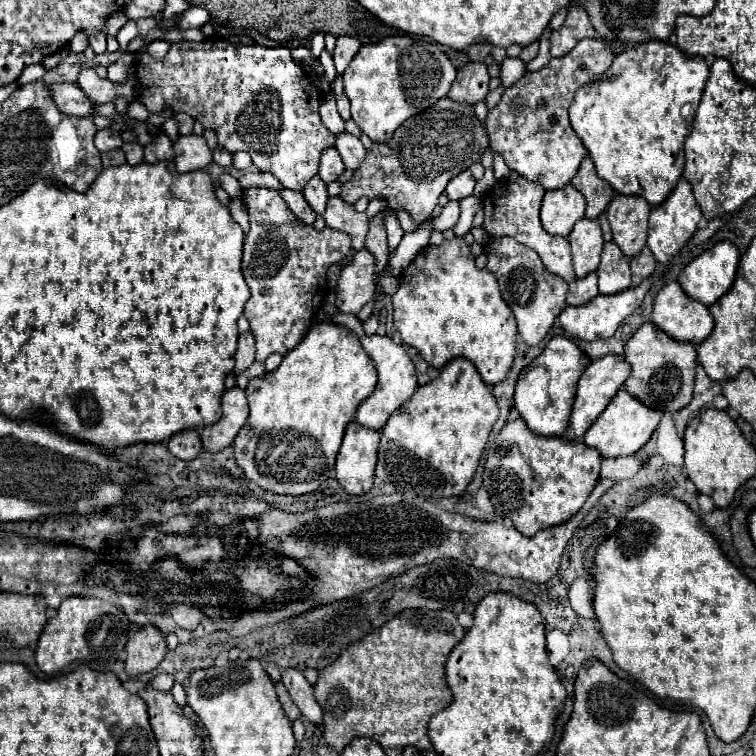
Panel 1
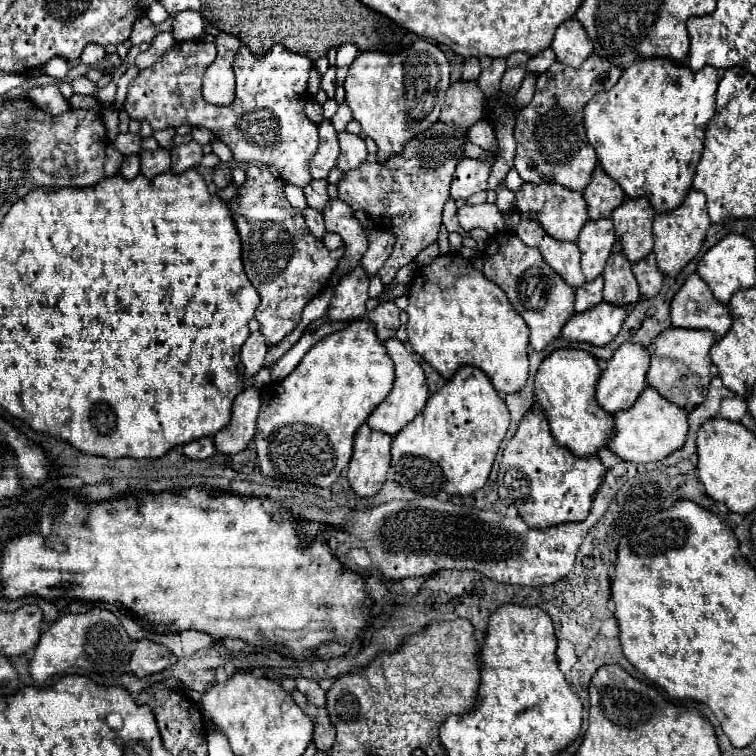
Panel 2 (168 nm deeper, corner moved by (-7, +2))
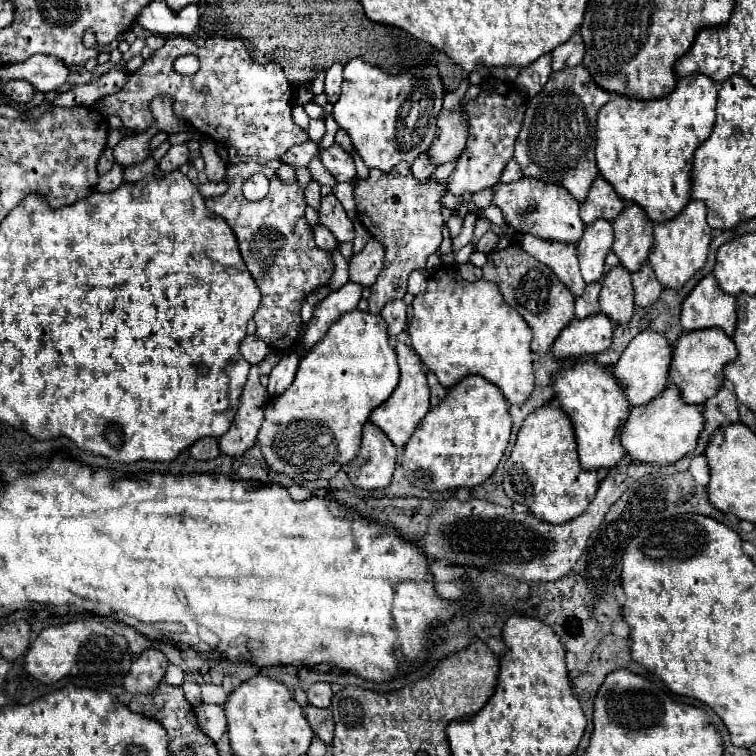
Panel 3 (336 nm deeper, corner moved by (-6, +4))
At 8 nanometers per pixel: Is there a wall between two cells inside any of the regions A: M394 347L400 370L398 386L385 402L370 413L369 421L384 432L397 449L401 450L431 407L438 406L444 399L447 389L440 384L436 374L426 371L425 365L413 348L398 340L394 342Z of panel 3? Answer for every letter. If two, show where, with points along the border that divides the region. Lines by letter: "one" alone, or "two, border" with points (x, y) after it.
A: two, border (427, 371), (425, 376), (429, 392), (428, 400), (431, 406)

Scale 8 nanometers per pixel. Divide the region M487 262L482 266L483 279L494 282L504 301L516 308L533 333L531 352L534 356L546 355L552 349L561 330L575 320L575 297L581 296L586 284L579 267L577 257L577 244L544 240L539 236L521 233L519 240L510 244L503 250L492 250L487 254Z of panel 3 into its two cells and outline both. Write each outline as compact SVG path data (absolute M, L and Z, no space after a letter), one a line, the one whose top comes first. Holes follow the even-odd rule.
M521 233L519 240L522 249L549 266L574 297L583 294L586 284L579 267L577 244L544 240L529 233Z
M516 239L503 250L492 250L487 254L487 262L482 266L483 279L488 282L494 282L498 286L498 291L503 296L504 301L510 304L511 308L516 308L519 316L522 316L528 327L533 333L531 341L531 352L534 356L546 355L552 349L555 340L561 330L575 320L575 297L562 281L552 272L552 269L546 264L533 258L522 249L520 240Z

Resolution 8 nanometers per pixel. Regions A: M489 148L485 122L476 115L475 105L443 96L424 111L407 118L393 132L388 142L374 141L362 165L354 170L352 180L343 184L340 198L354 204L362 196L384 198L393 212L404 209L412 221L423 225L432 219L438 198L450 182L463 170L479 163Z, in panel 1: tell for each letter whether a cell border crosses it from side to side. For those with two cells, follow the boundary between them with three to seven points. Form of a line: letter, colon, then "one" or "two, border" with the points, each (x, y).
A: one

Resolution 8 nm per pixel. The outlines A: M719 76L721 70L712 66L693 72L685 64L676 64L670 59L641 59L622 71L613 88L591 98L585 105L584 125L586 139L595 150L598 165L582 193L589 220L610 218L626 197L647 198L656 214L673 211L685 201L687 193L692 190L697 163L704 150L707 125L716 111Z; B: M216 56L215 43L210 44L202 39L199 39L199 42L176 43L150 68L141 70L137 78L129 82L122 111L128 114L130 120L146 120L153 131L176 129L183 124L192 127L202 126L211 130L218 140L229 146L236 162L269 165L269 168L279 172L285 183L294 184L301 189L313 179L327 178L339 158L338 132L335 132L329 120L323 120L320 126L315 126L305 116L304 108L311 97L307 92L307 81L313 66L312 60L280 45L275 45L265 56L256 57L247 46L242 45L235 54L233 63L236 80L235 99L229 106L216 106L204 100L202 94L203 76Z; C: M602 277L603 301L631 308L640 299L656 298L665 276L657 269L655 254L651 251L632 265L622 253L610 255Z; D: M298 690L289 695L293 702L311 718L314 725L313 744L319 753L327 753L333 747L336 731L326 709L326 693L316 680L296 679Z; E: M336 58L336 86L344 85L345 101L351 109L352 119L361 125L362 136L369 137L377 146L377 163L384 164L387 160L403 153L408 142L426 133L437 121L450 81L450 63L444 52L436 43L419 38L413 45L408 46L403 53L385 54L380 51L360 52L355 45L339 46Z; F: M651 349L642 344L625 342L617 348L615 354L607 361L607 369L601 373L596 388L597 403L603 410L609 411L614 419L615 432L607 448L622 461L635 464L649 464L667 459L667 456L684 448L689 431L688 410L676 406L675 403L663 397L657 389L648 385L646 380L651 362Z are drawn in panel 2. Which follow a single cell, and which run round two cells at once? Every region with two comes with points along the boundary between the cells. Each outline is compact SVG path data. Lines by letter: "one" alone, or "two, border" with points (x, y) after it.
A: two, border (598, 165), (601, 166), (626, 196)
B: two, border (318, 126), (317, 147), (307, 163), (308, 172), (313, 178)
C: two, border (632, 265), (631, 270), (642, 298)
D: two, border (298, 688), (315, 705), (325, 707)
E: two, border (359, 51), (348, 66), (344, 84)
F: two, border (647, 384), (632, 405), (626, 409), (620, 409), (612, 415)

